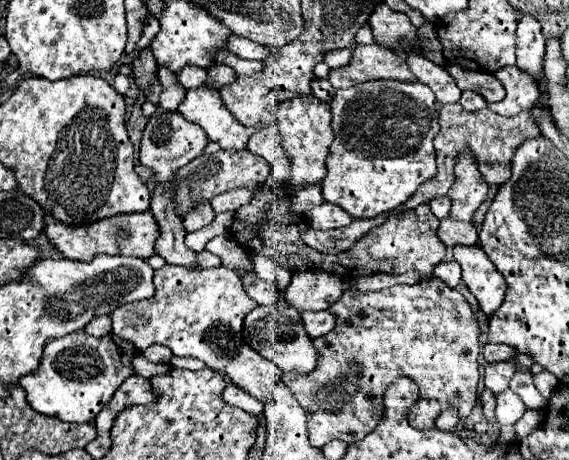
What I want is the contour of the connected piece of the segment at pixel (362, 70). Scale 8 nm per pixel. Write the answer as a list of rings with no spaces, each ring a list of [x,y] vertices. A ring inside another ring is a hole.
[[[355,46],[353,60],[347,68],[331,70],[329,82],[333,88],[351,88],[369,80],[401,80],[401,82],[417,82],[413,72],[409,70],[403,56],[371,46]]]

